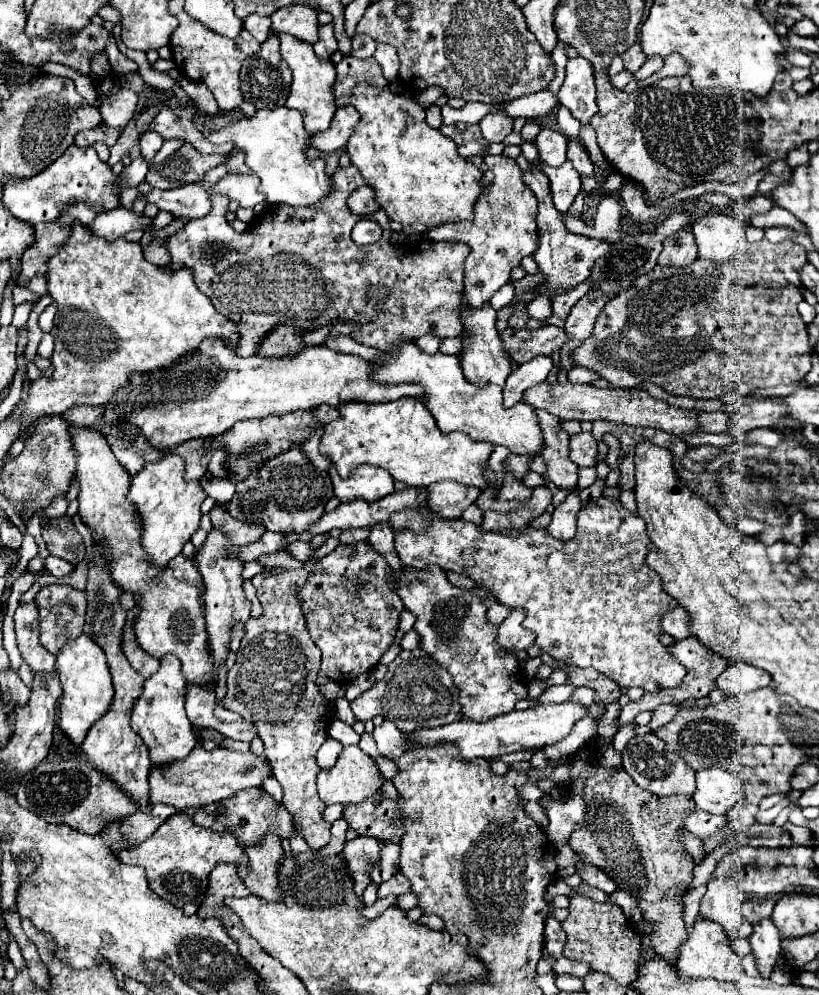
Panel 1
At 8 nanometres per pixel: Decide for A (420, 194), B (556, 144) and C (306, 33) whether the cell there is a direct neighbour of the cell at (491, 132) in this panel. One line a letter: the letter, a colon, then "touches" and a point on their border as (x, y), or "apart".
A: apart
B: apart
C: apart

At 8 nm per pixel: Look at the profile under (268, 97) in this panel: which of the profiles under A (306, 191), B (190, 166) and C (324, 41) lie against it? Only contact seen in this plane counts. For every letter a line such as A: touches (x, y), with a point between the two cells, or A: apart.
A: touches (271, 108)
B: apart
C: apart

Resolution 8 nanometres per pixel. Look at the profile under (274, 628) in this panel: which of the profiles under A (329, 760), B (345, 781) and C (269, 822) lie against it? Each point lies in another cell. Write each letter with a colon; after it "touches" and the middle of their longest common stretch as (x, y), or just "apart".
A: touches (317, 752)
B: touches (317, 790)
C: touches (291, 815)

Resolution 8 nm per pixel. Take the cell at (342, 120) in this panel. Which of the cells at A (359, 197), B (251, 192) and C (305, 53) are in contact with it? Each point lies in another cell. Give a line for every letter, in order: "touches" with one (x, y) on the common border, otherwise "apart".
A: apart
B: apart
C: touches (324, 129)

